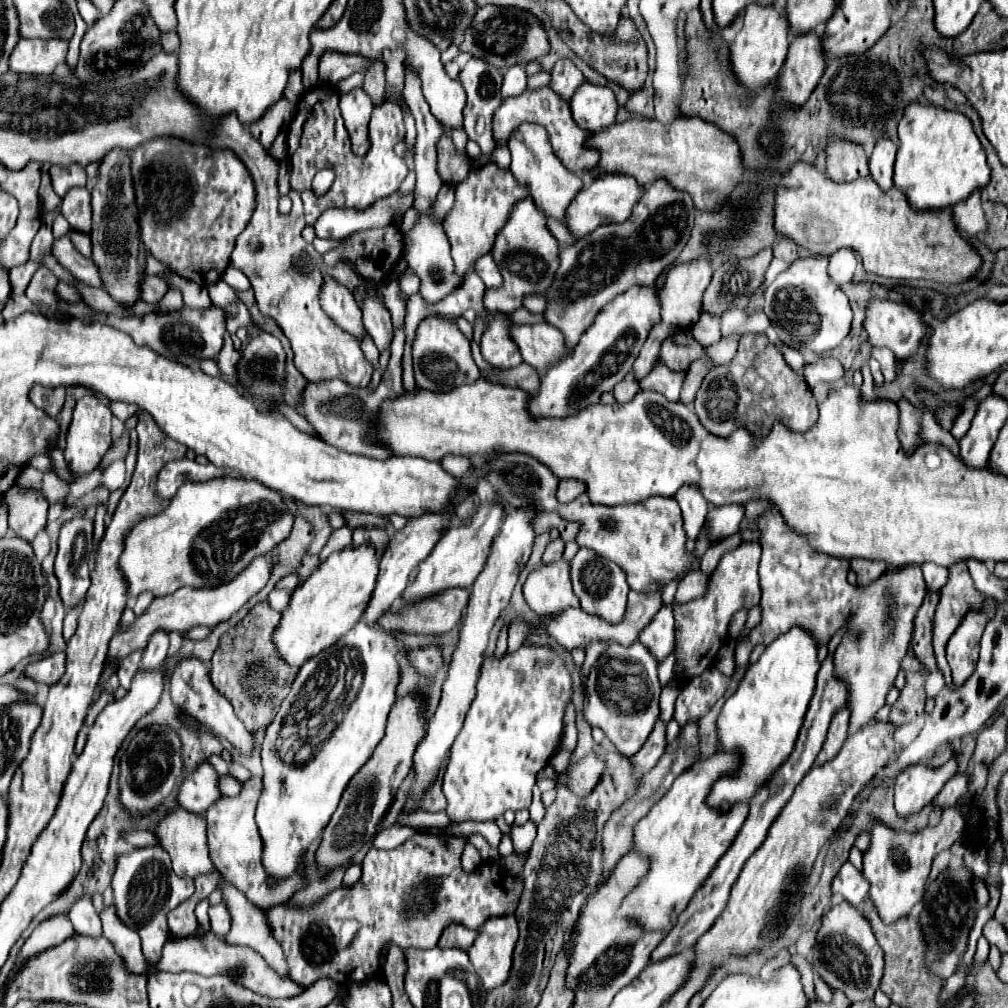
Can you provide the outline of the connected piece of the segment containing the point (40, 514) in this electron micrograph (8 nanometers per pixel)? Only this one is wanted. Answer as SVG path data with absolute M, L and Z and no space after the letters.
M10 488L6 492L6 500L10 500L10 516L8 524L12 534L18 538L32 542L34 536L44 530L46 526L46 514L48 514L48 502L38 492L26 492L16 488Z

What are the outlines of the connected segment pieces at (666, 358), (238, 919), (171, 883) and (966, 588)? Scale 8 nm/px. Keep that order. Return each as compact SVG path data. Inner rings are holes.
M680 332L678 336L664 340L660 362L674 372L686 372L694 360L702 358L702 354L704 354L704 348L692 342L690 332Z
M222 882L220 890L232 916L232 928L226 934L226 942L252 948L270 964L270 968L278 970L280 976L286 976L286 962L282 960L282 948L274 944L270 930L266 930L264 912L254 904L250 904L246 896L242 896L242 892L238 892L230 882Z
M146 846L136 848L130 854L120 854L116 858L112 888L114 888L114 906L118 910L120 920L126 926L138 928L138 936L142 940L142 952L150 964L156 964L162 946L168 942L166 914L194 894L194 882L190 878L174 876L170 868L170 856L166 856L162 848Z
M958 562L954 566L950 566L950 578L948 578L948 584L940 590L942 596L940 596L940 602L938 602L938 608L936 608L936 614L934 614L934 654L936 654L936 662L938 662L938 668L942 670L944 678L946 678L946 684L950 686L950 666L944 658L944 648L946 648L946 642L948 638L954 634L954 630L960 626L962 618L968 614L968 612L980 612L982 604L984 604L984 596L982 592L978 592L974 588L974 582L970 578L970 572L966 568L966 562Z

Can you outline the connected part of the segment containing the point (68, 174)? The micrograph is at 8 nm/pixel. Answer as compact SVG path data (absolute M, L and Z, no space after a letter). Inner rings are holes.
M82 166L60 168L56 170L56 174L50 172L50 178L52 178L52 188L60 198L64 198L64 194L74 186L86 186L86 174Z

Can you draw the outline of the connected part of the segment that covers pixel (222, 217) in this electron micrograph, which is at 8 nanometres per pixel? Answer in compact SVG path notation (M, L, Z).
M164 138L166 144L154 144L154 140L138 146L132 156L132 176L136 188L136 204L140 208L140 234L148 252L164 262L174 274L198 280L208 286L216 284L226 266L230 264L230 254L234 250L236 236L246 228L254 208L256 190L248 168L234 156L234 152L208 148L206 144L192 144L182 138Z

